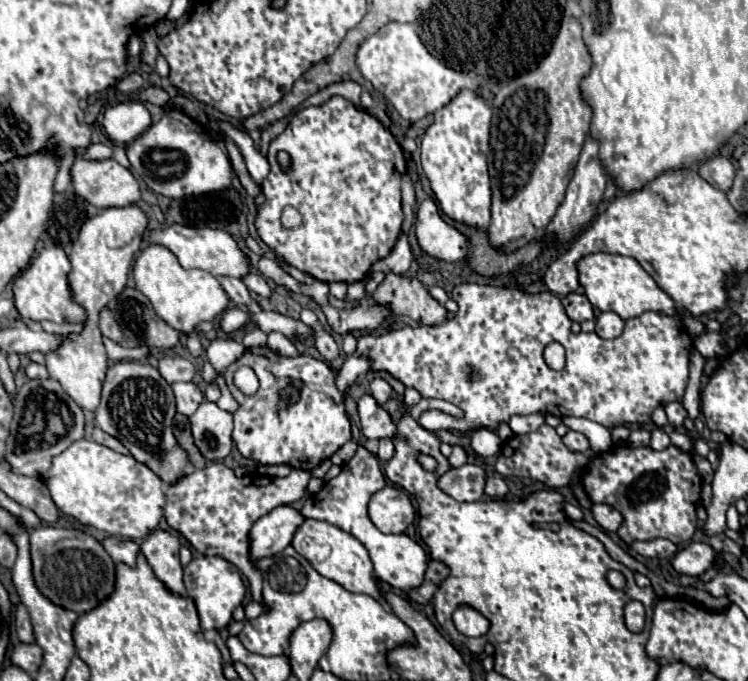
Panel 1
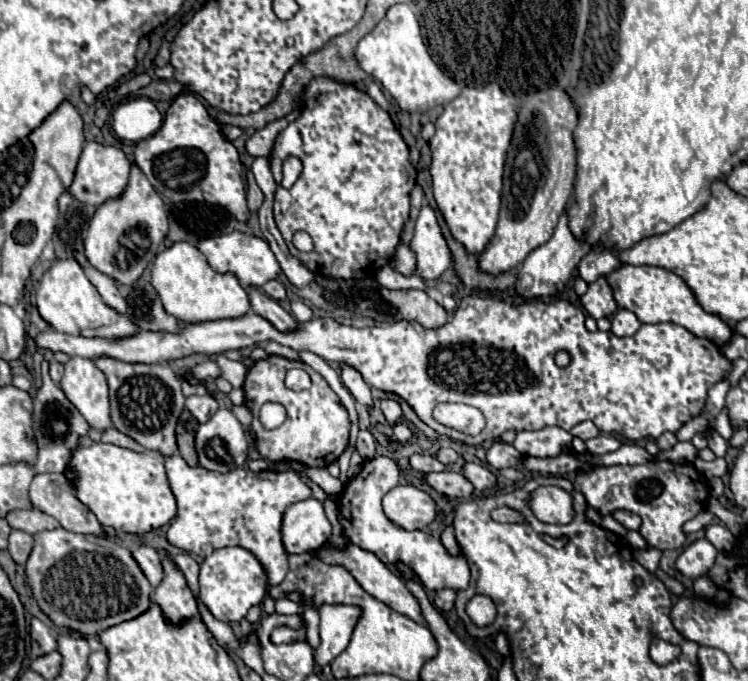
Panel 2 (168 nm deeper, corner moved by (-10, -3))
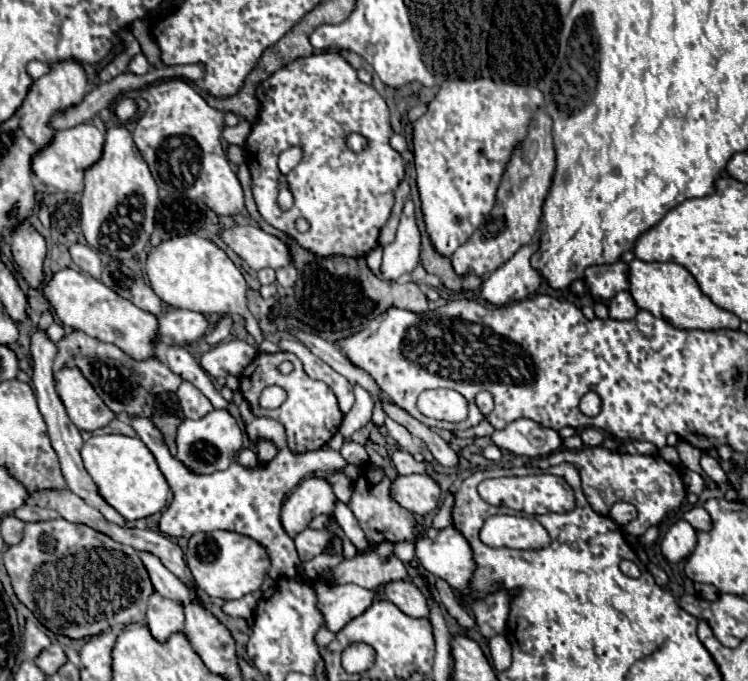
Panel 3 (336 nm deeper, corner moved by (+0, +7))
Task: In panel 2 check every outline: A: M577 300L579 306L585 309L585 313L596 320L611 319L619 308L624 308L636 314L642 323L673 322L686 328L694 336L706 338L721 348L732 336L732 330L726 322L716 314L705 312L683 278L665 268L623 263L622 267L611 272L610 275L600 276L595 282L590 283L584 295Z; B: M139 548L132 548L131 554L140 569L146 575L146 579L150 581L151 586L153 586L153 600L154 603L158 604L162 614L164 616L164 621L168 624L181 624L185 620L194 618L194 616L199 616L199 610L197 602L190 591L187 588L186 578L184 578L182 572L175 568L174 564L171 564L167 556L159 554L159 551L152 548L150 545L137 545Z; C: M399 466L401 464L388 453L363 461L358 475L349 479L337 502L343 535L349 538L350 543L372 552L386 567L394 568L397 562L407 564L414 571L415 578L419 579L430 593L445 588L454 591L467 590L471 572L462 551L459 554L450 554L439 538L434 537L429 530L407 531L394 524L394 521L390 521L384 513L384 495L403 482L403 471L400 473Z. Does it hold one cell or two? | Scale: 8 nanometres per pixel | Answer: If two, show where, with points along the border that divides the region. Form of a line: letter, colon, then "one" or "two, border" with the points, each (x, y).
A: two, border (607, 276), (613, 298), (619, 307)
B: two, border (163, 556), (161, 558), (161, 566), (164, 575), (161, 582), (153, 589)
C: one

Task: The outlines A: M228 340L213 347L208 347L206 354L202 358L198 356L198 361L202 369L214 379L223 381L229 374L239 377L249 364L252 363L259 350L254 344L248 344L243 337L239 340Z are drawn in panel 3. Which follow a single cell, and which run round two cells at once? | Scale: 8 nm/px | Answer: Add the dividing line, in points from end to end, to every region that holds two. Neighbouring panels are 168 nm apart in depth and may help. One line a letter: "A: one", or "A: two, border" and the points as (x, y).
A: one

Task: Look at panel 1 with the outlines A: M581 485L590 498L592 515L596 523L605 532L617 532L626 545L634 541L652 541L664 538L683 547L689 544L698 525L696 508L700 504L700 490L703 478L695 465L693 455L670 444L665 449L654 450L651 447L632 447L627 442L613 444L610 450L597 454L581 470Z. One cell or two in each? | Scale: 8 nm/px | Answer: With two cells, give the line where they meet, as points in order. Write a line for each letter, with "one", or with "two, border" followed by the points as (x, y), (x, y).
A: two, border (593, 504), (609, 504), (618, 511), (622, 520), (617, 531)

